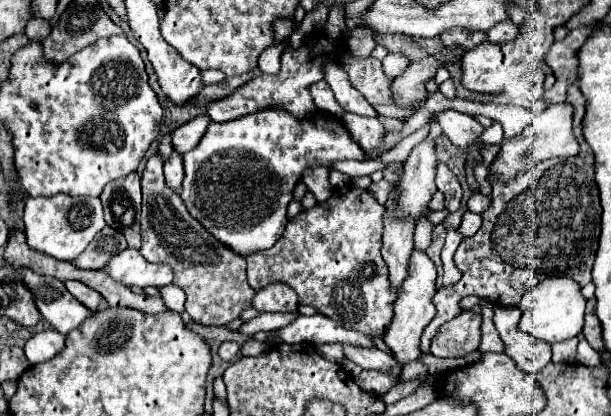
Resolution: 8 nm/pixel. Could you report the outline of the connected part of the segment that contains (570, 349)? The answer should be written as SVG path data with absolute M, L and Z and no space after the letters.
M570 339L564 343L554 343L552 345L552 361L576 361L576 345L578 339Z

